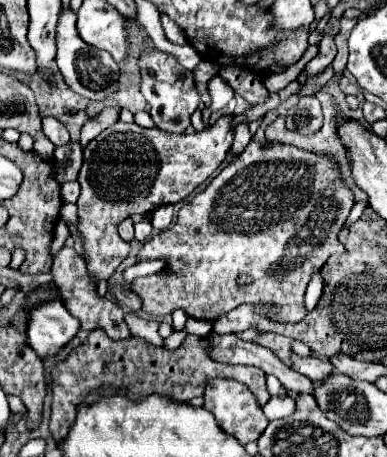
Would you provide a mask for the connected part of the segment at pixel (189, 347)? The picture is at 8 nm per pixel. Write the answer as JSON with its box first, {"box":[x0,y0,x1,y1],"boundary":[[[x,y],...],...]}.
{"box":[49,328,271,440],"boundary":[[[103,328],[93,330],[83,344],[77,346],[63,362],[53,368],[51,376],[51,390],[53,390],[53,404],[51,404],[51,420],[49,430],[55,440],[61,440],[69,424],[75,420],[75,406],[81,402],[93,402],[89,398],[97,388],[123,388],[131,392],[131,398],[141,398],[145,394],[157,392],[169,396],[179,402],[187,402],[195,396],[203,396],[205,386],[213,378],[233,378],[243,382],[251,390],[257,402],[263,407],[271,398],[266,388],[266,374],[253,366],[231,366],[215,362],[207,354],[209,340],[189,334],[185,342],[177,350],[167,350],[161,346],[153,346],[143,338],[129,336],[127,340],[111,340]]]}

